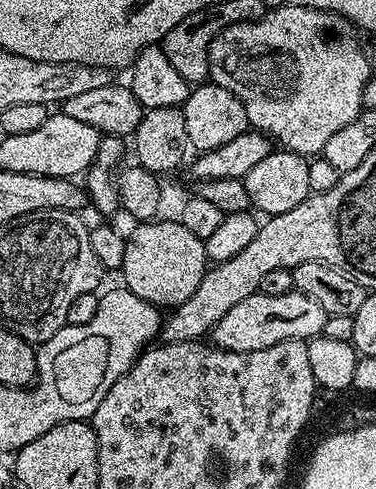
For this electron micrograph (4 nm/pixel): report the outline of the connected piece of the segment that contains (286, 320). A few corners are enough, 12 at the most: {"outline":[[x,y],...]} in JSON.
{"outline":[[296,291],[252,293],[213,328],[212,344],[246,353],[308,342],[326,314]]}

